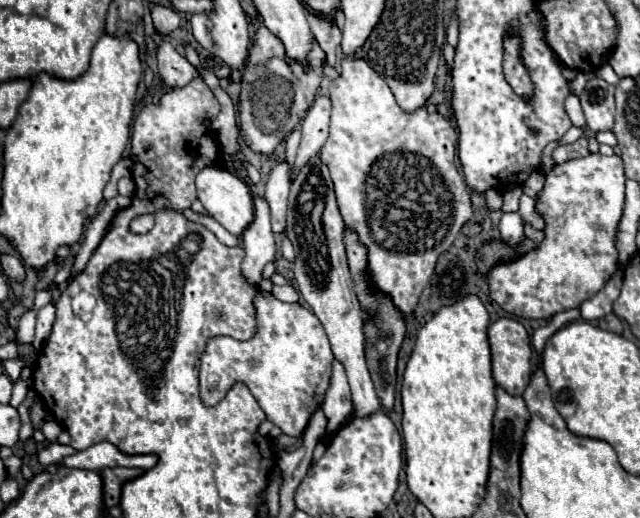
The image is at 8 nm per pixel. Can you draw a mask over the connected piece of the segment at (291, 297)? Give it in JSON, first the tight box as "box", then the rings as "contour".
{"box":[271,286,299,304],"contour":[[[273,286],[271,294],[281,300],[281,302],[287,302],[287,304],[297,304],[299,302],[299,294],[293,286]]]}

